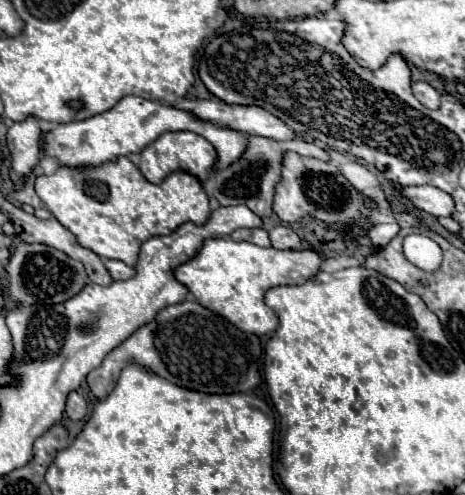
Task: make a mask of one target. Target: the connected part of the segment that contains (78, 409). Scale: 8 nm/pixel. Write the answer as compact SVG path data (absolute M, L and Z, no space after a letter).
M71 392L67 396L67 410L65 412L71 420L83 420L87 414L87 402L77 392Z

